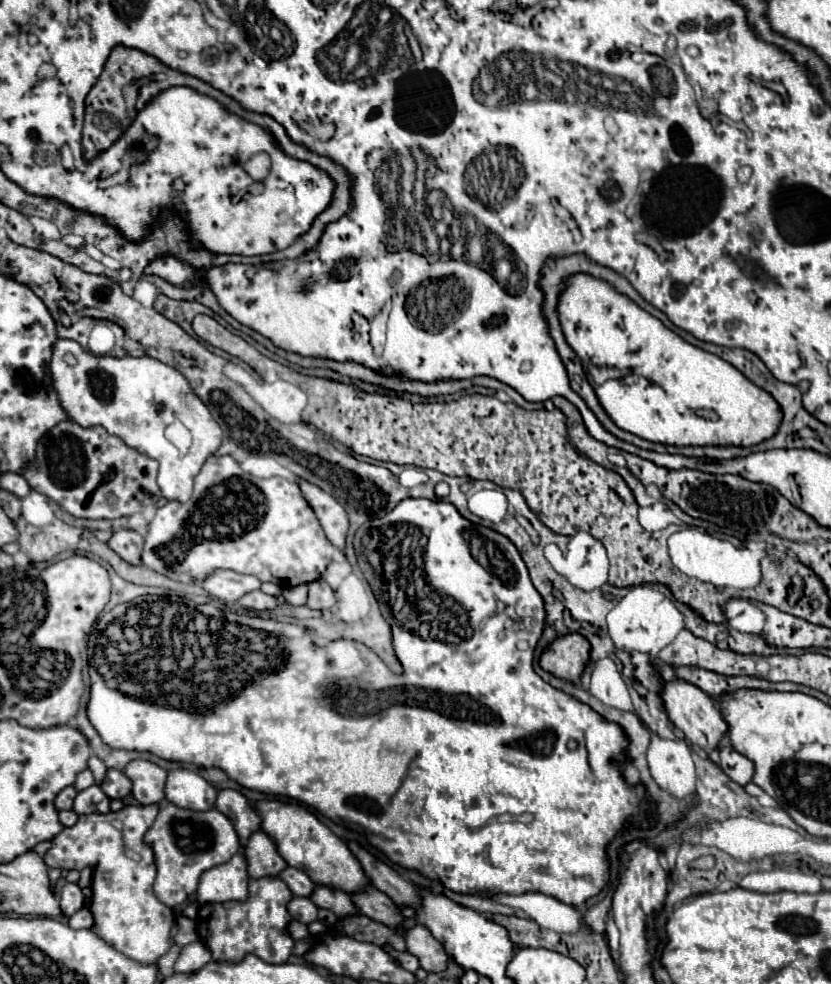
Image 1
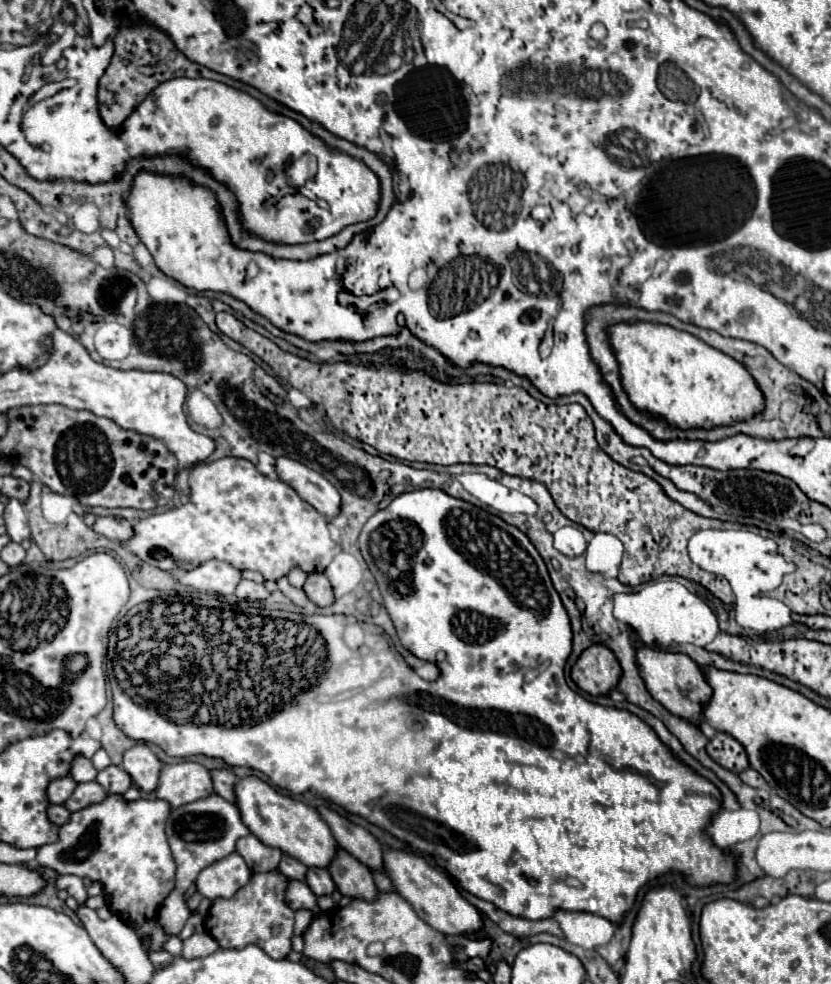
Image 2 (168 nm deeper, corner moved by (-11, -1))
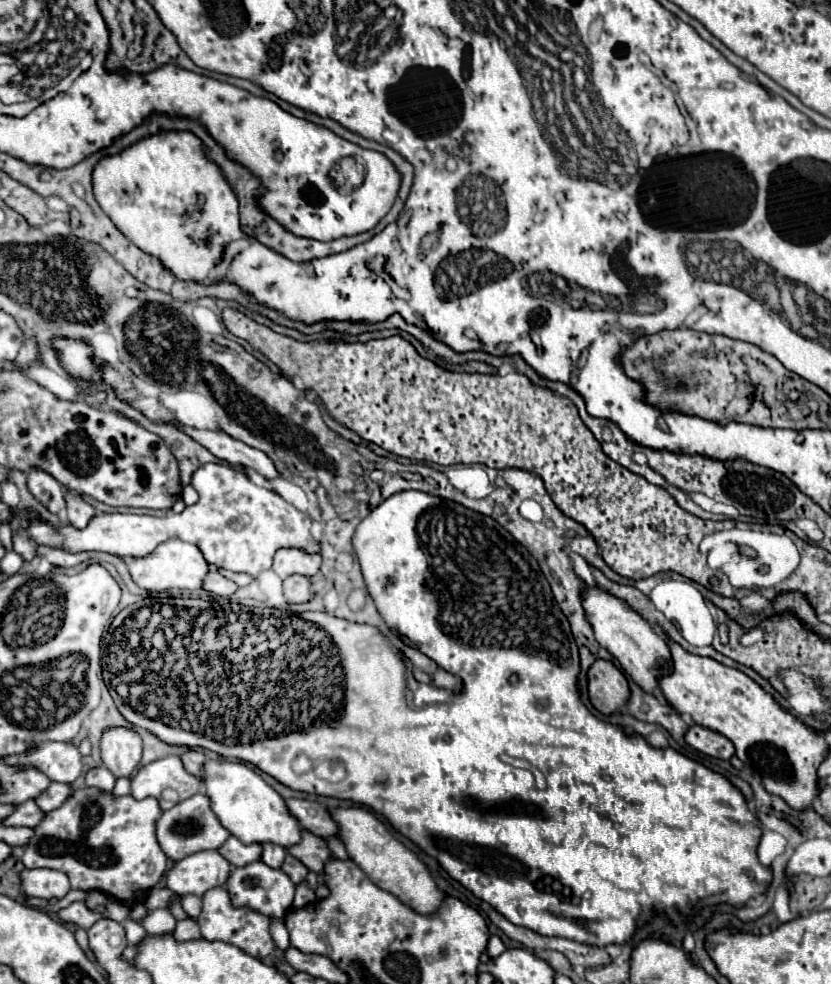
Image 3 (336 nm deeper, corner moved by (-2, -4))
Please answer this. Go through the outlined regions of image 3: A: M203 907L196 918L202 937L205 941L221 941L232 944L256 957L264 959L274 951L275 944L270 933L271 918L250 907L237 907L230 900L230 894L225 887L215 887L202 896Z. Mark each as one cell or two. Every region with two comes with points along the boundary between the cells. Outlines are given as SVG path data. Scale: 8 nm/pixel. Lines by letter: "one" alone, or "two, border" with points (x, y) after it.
A: one

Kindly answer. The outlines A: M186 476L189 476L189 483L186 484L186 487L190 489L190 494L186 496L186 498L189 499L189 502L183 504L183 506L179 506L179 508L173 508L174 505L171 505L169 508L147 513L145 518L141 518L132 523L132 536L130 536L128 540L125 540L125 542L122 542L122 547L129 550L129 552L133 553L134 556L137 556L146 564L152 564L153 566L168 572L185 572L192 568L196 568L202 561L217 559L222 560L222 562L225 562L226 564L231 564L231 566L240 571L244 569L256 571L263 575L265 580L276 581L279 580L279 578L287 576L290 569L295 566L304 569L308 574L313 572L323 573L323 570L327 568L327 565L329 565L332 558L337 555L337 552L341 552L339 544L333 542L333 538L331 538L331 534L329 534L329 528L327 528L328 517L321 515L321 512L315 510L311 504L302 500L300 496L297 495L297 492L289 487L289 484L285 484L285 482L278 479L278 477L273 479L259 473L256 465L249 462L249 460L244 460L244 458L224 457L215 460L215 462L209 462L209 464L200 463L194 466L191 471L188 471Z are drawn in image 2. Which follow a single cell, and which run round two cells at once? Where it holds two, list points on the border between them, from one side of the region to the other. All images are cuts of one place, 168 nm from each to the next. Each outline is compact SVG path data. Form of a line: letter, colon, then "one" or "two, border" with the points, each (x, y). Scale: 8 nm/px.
A: one

